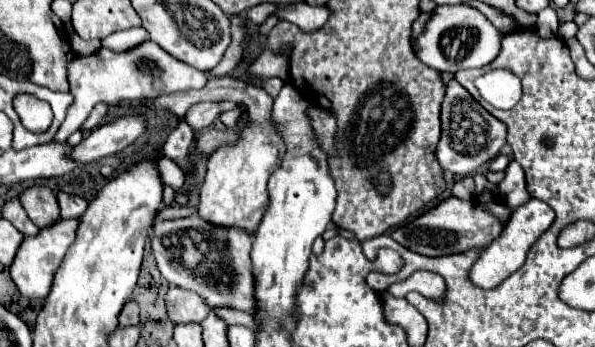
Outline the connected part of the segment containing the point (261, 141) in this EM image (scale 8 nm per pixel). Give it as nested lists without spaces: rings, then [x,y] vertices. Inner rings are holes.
[[[217,77],[217,79],[209,79],[209,83],[199,91],[171,93],[171,95],[157,97],[155,101],[123,101],[121,105],[123,107],[147,105],[153,109],[167,109],[169,113],[183,117],[191,105],[199,103],[199,99],[207,99],[207,89],[209,91],[215,89],[215,95],[219,95],[217,91],[221,91],[221,95],[225,95],[225,99],[233,99],[235,103],[245,103],[251,125],[243,127],[241,141],[237,145],[223,147],[211,155],[211,159],[207,163],[207,177],[205,177],[205,183],[203,183],[201,195],[199,195],[197,213],[201,215],[203,221],[211,221],[211,225],[237,227],[245,233],[249,233],[251,237],[255,237],[257,225],[261,223],[261,217],[265,215],[265,209],[269,207],[269,191],[267,191],[269,177],[281,167],[281,161],[285,155],[285,143],[277,135],[277,131],[273,129],[273,123],[271,123],[273,99],[261,87],[245,85],[231,77]]]

